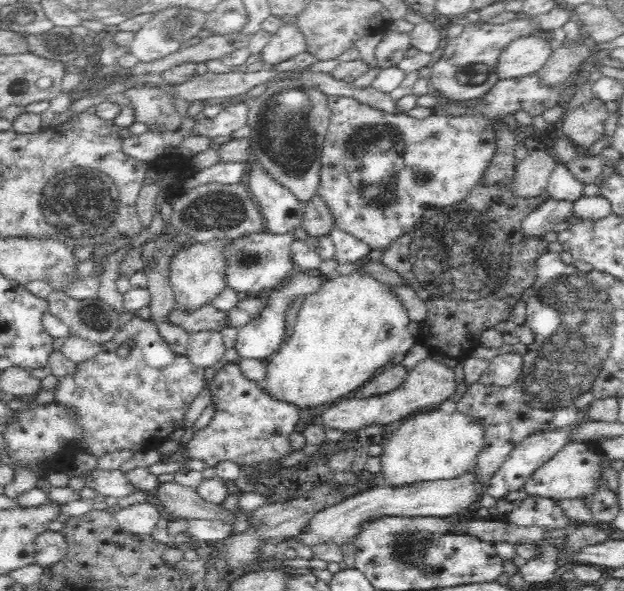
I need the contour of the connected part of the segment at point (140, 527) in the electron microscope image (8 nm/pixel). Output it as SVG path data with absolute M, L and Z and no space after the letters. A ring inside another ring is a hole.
M135 503L113 509L115 519L124 530L140 536L149 536L162 517L157 503Z

